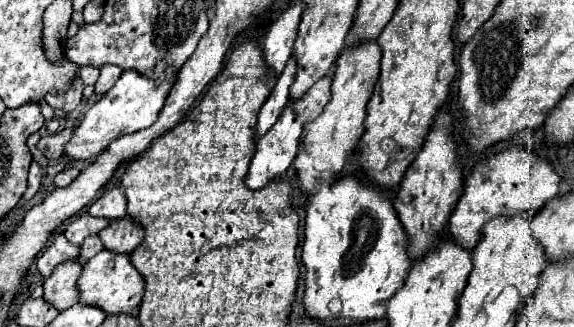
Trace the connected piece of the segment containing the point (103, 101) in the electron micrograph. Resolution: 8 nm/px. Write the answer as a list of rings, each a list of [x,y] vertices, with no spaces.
[[[168,66],[164,80],[160,84],[156,84],[152,78],[146,78],[136,70],[124,70],[122,76],[118,78],[118,82],[114,84],[114,88],[108,90],[86,112],[80,126],[76,128],[74,138],[66,144],[64,152],[72,160],[86,160],[86,158],[106,150],[108,144],[112,144],[120,136],[148,128],[158,118],[158,114],[160,114],[160,110],[162,110],[162,106],[164,106],[164,102],[168,98],[168,92],[170,92],[170,88],[174,84],[174,76],[176,76],[176,70],[172,66]]]

